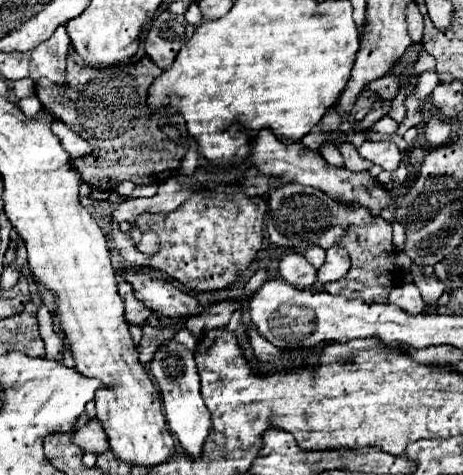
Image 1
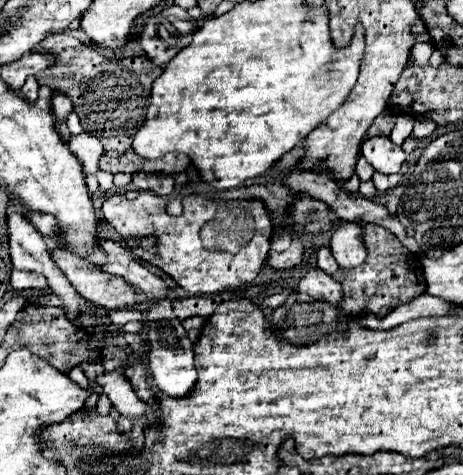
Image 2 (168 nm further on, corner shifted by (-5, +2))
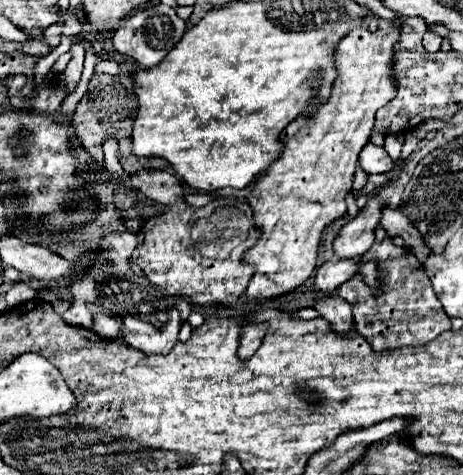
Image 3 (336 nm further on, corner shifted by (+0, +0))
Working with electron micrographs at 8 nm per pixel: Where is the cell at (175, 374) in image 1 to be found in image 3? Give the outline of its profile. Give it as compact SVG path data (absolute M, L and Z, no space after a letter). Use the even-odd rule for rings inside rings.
M111 232L101 240L101 256L93 260L87 276L69 282L73 298L81 302L93 302L109 308L113 314L123 316L121 336L123 340L145 354L169 354L177 344L177 332L181 318L175 308L175 298L165 290L159 290L145 274L137 274L129 268L129 258L137 246L137 232Z

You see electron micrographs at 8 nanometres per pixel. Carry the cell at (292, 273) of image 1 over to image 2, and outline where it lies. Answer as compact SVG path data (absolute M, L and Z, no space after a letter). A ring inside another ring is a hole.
M308 270L298 284L298 292L308 294L312 300L320 300L320 302L336 304L336 306L344 298L342 286L332 276L320 270Z

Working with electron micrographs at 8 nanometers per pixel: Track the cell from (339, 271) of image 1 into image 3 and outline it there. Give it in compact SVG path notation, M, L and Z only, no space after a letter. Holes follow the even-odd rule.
M371 198L365 208L361 208L361 212L341 228L333 240L333 252L337 258L359 258L373 246L373 232L379 224L383 206L385 204L379 198Z

